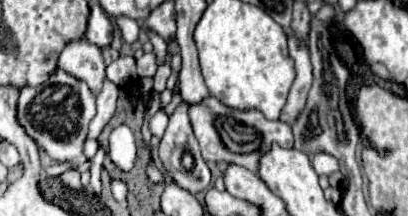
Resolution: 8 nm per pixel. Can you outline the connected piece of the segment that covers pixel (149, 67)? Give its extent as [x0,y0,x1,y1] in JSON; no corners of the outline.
[137,53,157,78]

